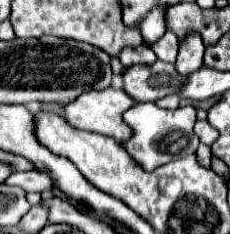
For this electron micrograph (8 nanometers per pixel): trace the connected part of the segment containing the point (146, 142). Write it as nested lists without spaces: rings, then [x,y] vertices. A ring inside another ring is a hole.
[[[134,103],[126,115],[122,115],[126,125],[130,125],[132,135],[124,145],[128,155],[144,169],[154,171],[156,167],[170,163],[174,159],[186,157],[188,153],[194,153],[198,149],[198,135],[194,135],[194,121],[196,121],[196,109],[192,105],[184,105],[178,109],[160,109],[156,103]]]

